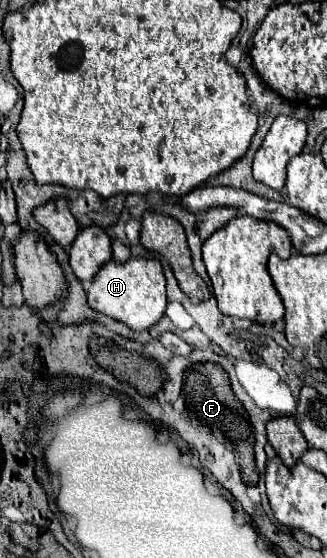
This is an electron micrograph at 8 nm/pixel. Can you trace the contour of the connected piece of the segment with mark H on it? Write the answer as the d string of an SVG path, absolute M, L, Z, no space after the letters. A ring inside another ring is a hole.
M113 259L107 261L89 287L87 303L95 313L121 321L131 331L141 333L151 329L165 315L167 307L165 277L161 263L155 259L129 259L125 263L117 263Z

